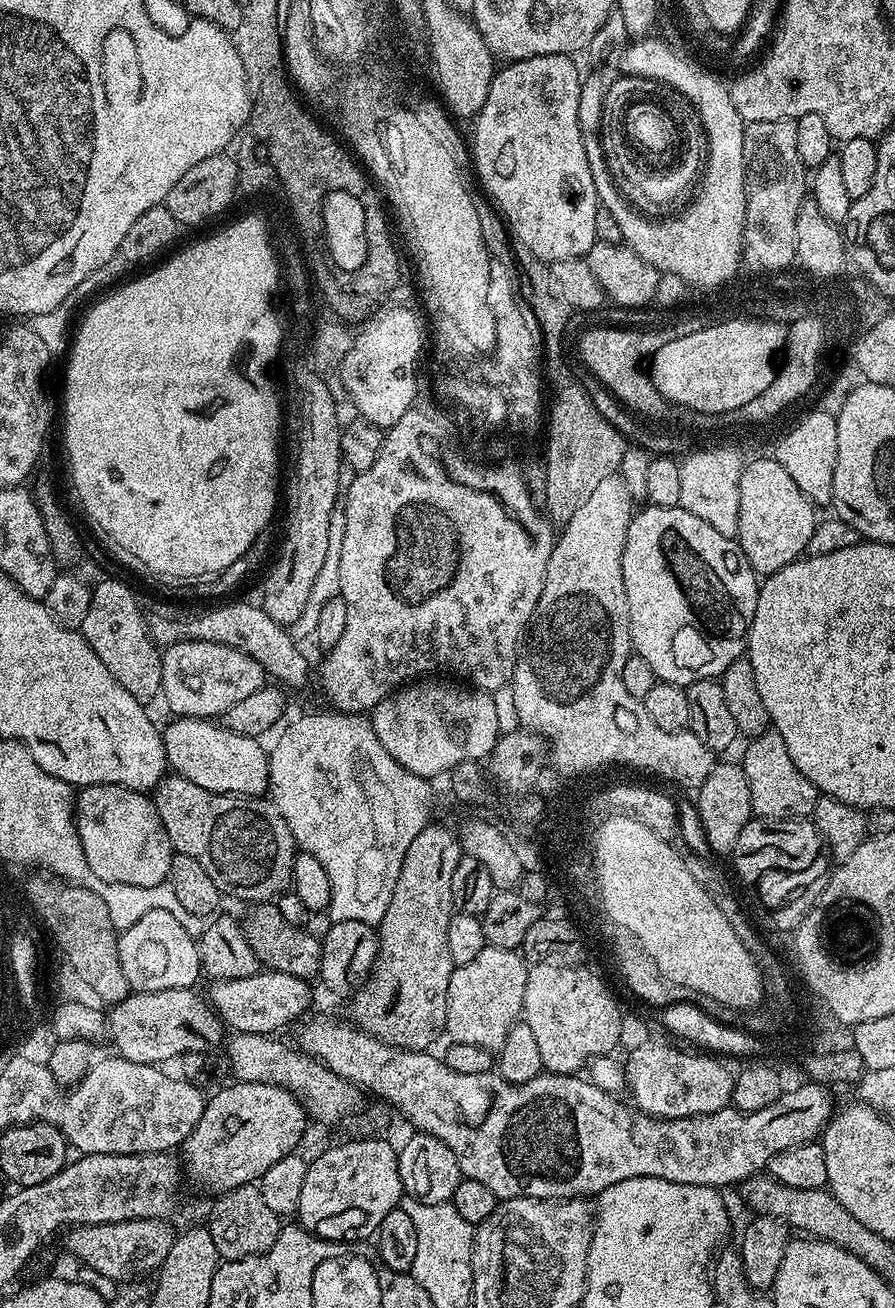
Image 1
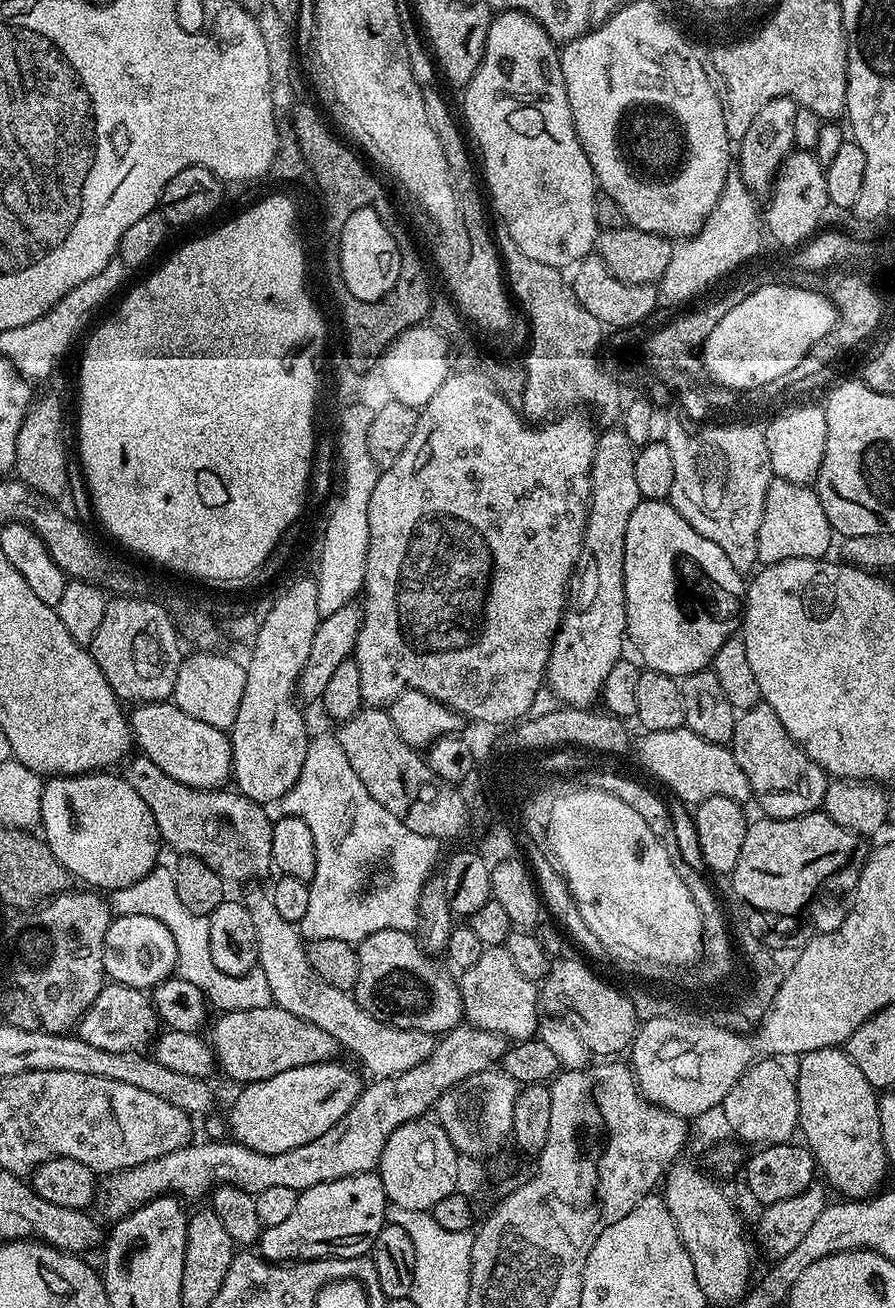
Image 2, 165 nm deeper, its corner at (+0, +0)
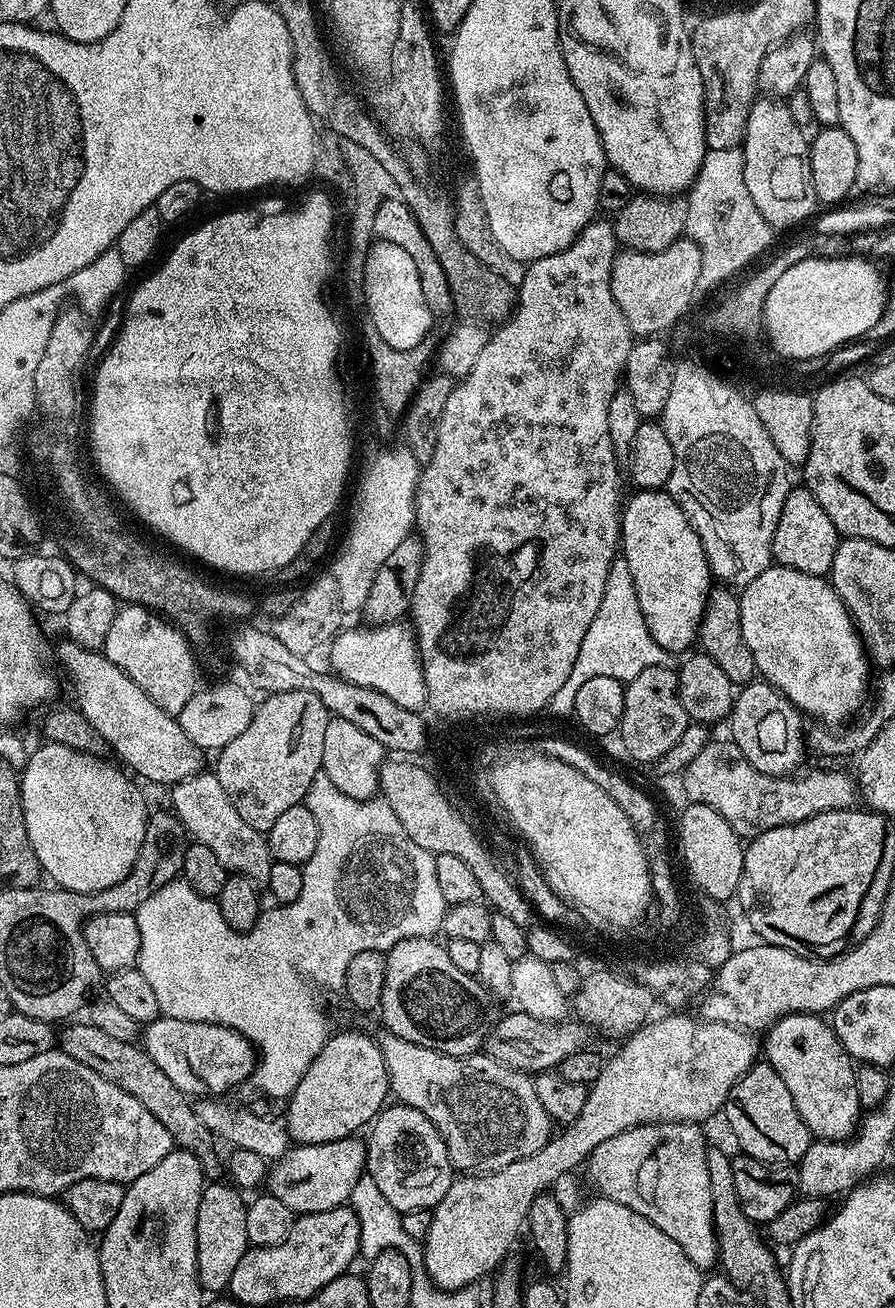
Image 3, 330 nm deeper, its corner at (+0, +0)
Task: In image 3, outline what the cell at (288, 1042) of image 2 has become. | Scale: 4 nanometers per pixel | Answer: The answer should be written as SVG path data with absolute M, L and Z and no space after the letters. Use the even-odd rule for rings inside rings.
M161 1015L150 1023L143 1025L142 1028L142 1047L145 1054L154 1060L155 1065L162 1070L166 1077L174 1082L185 1096L195 1098L199 1092L204 1094L216 1094L212 1092L226 1092L230 1088L236 1087L244 1079L251 1077L256 1071L256 1061L258 1053L242 1034L238 1034L233 1028L227 1028L221 1024L207 1024L206 1022L186 1022L182 1018L170 1018Z

